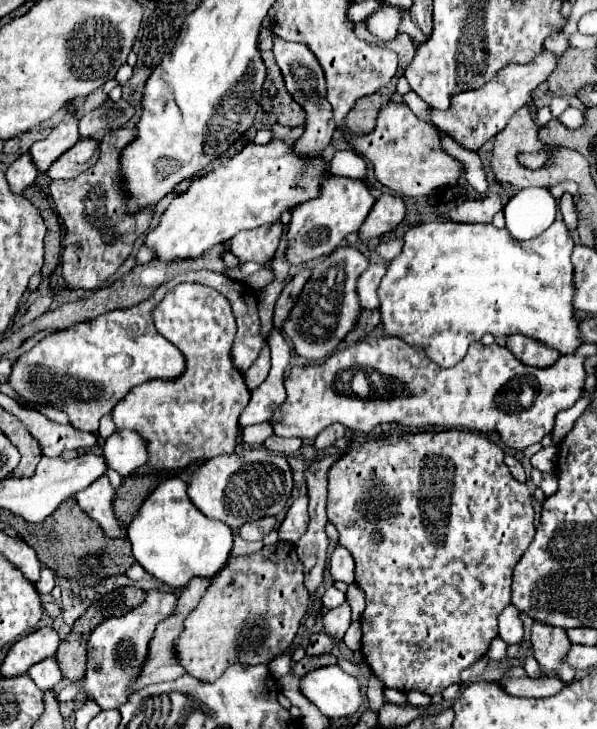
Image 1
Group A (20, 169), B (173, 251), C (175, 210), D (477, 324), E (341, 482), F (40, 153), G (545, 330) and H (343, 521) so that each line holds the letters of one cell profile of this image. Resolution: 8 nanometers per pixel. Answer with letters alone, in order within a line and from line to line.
A
B C
D G
E H
F

